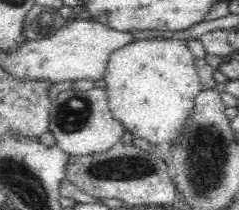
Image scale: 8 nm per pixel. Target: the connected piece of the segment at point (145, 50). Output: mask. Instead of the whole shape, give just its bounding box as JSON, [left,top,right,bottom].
[102,39,202,151]

